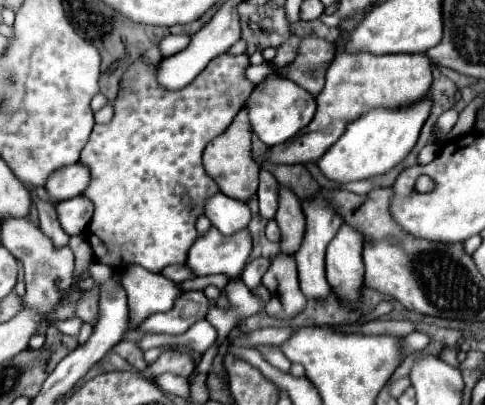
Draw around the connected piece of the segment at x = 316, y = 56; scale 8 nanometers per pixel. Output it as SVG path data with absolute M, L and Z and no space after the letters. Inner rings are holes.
M305 37L301 41L301 49L297 59L287 67L277 67L275 72L287 77L307 89L315 98L325 84L325 71L327 63L333 59L333 43L323 41L319 37Z

